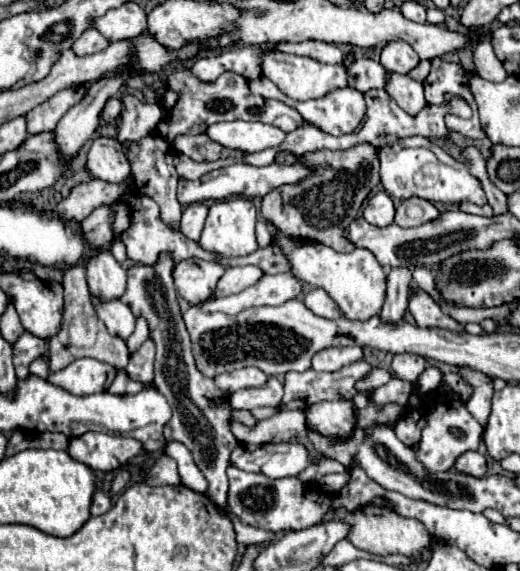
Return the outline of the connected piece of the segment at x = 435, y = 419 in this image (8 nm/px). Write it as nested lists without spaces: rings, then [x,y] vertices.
[[[448,400],[442,404],[436,404],[428,418],[426,418],[426,426],[422,430],[422,438],[420,442],[414,444],[414,452],[416,452],[416,460],[428,470],[428,472],[446,472],[452,468],[452,464],[456,462],[456,456],[460,456],[460,452],[468,452],[468,450],[476,450],[480,440],[482,440],[482,432],[484,428],[476,422],[476,418],[466,410],[466,404],[460,400]]]

